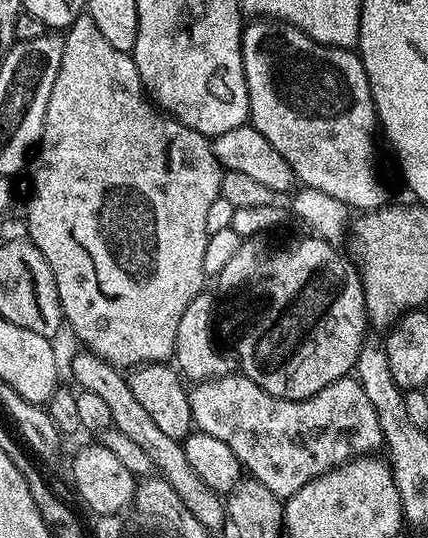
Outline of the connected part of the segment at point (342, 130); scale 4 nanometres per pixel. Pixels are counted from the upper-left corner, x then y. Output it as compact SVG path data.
M256 17L251 21L245 22L244 32L242 33L242 61L244 62L244 72L246 73L246 89L248 90L248 100L250 101L250 109L248 110L248 118L250 120L251 126L258 129L258 133L262 133L262 137L266 137L266 141L270 141L270 145L274 145L274 149L278 149L278 153L282 153L282 157L286 157L286 161L290 165L290 169L294 169L297 180L305 188L310 190L318 190L319 193L326 193L329 197L334 197L335 200L340 201L345 204L349 209L355 209L357 207L357 212L363 213L365 211L376 211L380 207L385 206L389 202L388 191L384 188L384 179L380 176L380 151L376 148L376 135L378 139L378 120L376 117L376 105L372 100L372 90L370 89L370 81L366 77L366 69L362 65L359 54L355 50L349 49L347 47L331 47L325 43L319 43L314 41L306 33L302 33L302 29L298 29L293 25L293 23L282 23L278 19L269 19L267 17Z

